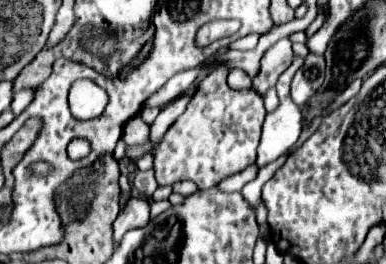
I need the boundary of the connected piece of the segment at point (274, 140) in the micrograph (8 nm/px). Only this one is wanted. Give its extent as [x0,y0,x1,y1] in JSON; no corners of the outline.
[257,60,304,166]

